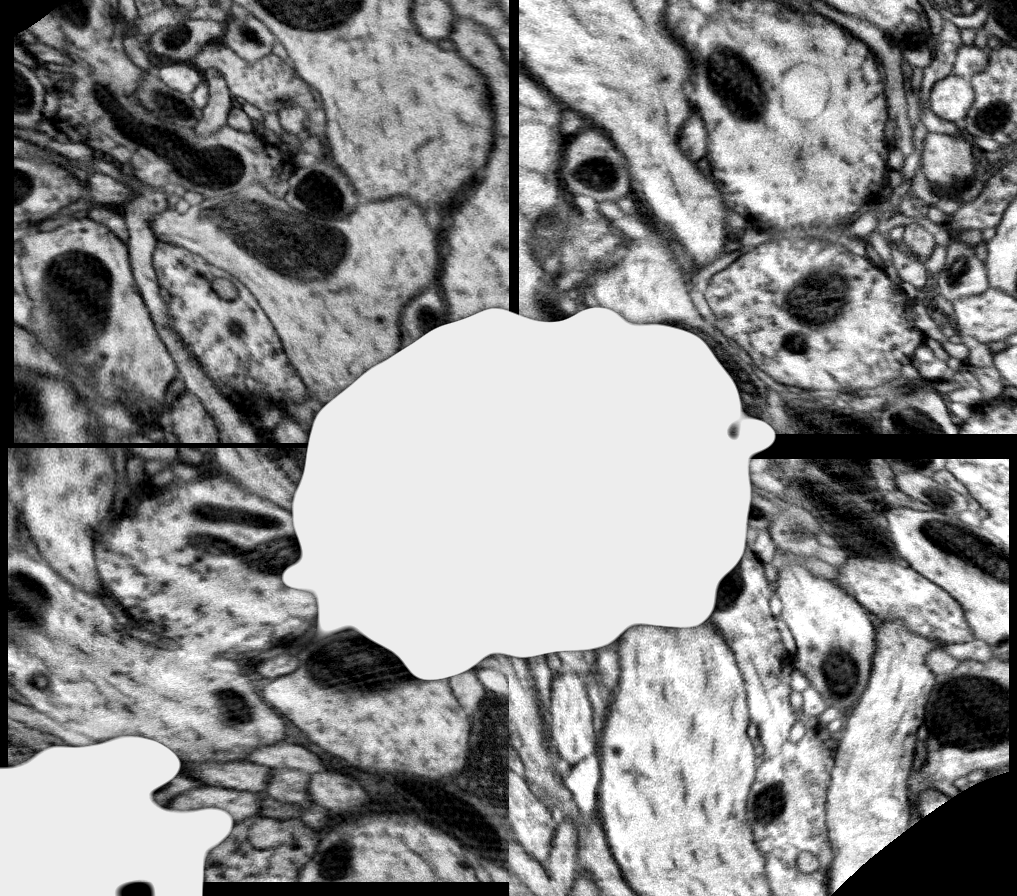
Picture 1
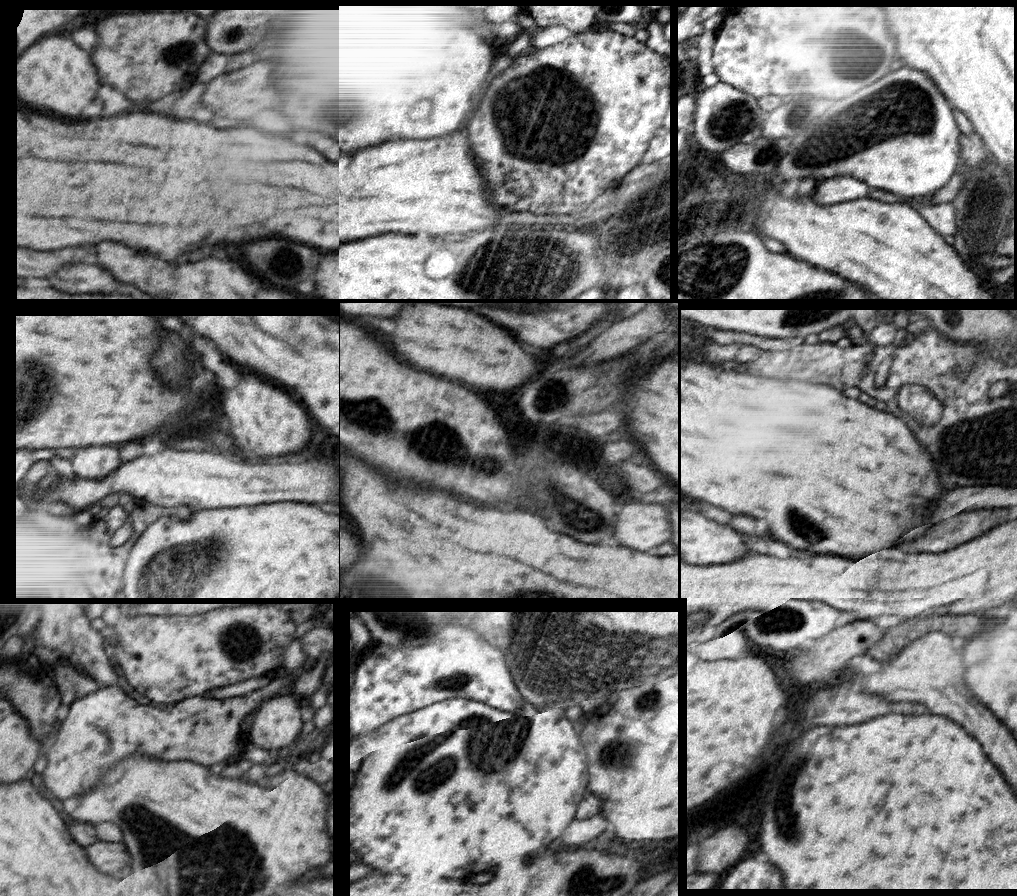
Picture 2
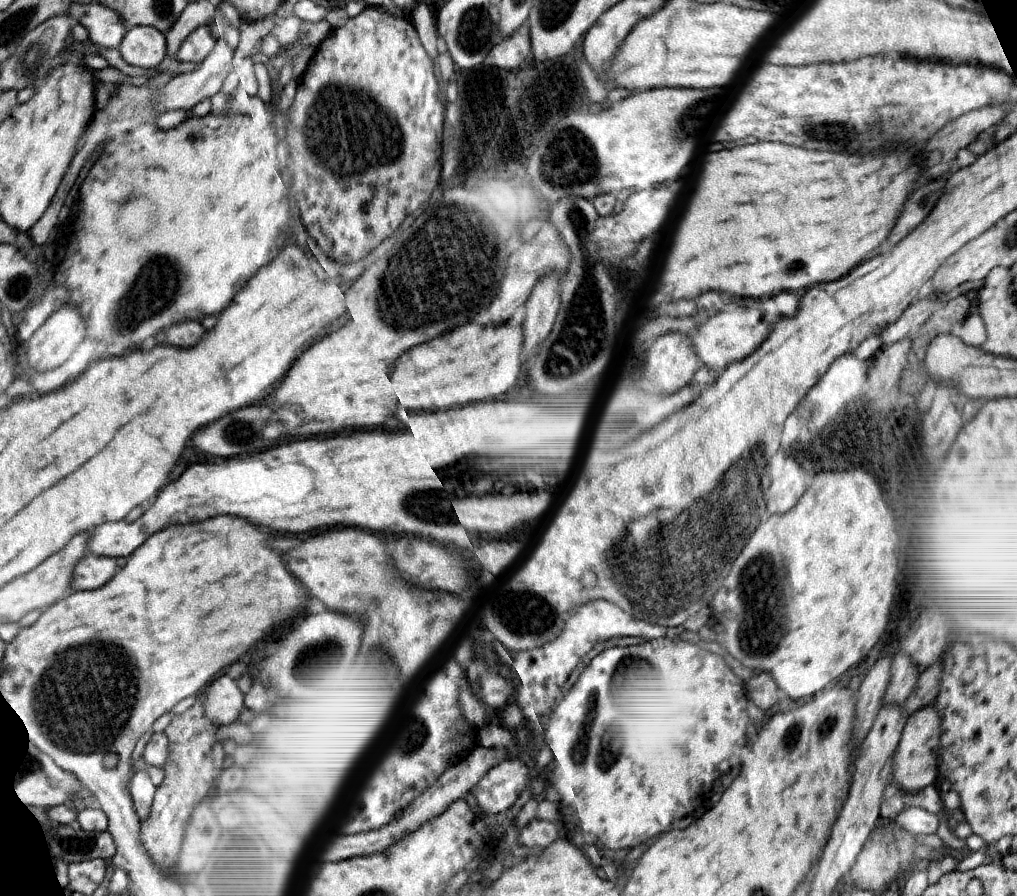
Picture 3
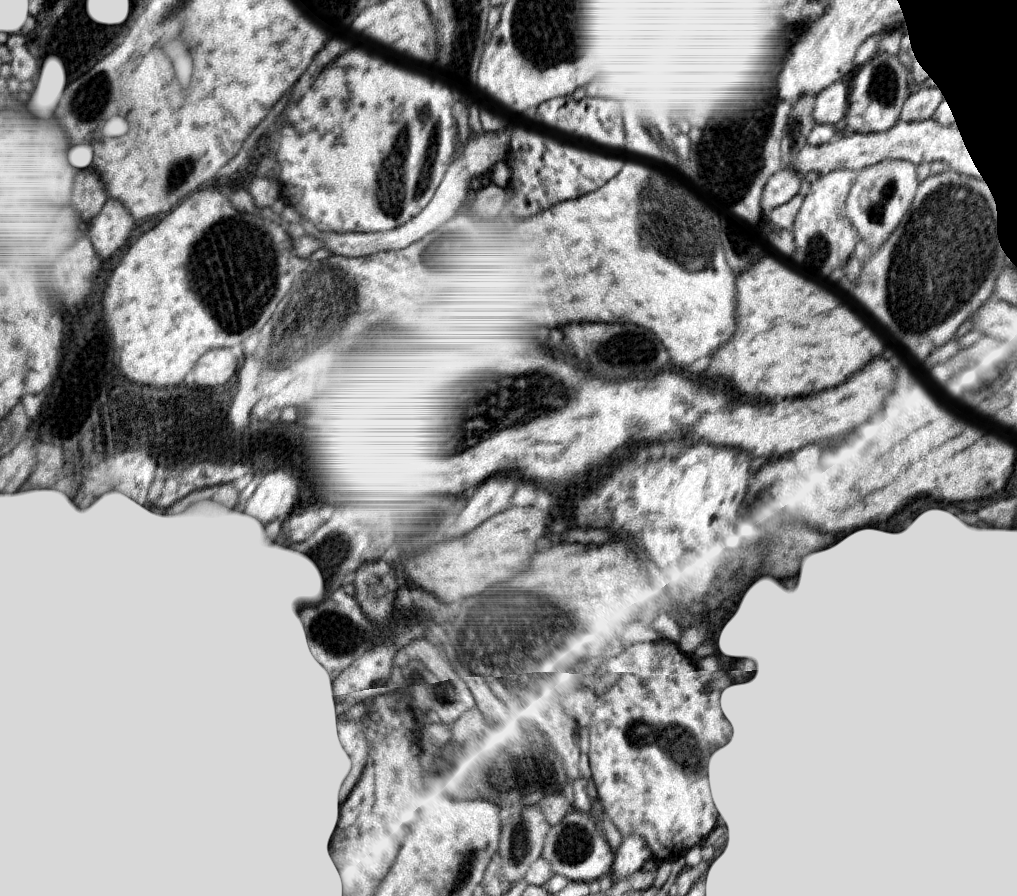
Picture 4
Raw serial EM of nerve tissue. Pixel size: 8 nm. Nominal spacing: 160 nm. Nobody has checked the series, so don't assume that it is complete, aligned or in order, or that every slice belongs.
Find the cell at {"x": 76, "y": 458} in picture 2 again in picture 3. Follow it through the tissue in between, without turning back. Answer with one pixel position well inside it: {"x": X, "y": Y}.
{"x": 225, "y": 698}

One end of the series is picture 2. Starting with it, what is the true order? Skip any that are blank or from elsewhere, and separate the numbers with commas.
2, 3, 1, 4

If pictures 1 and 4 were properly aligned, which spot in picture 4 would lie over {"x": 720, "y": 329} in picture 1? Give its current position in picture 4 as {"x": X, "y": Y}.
{"x": 611, "y": 657}

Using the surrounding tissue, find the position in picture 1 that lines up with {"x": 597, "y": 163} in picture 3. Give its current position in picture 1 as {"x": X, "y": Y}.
{"x": 791, "y": 547}

